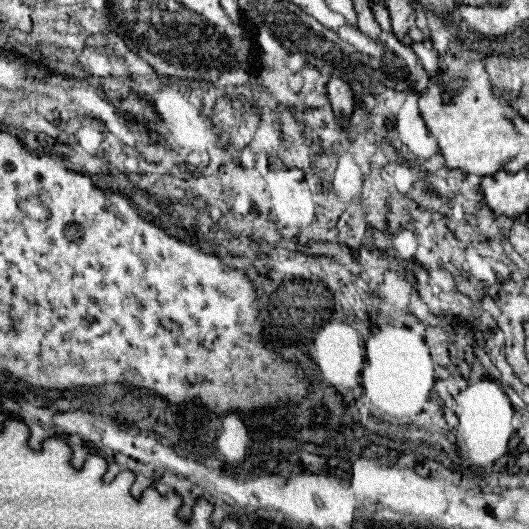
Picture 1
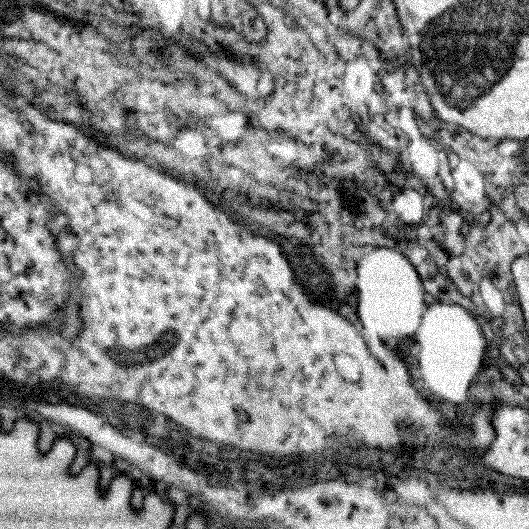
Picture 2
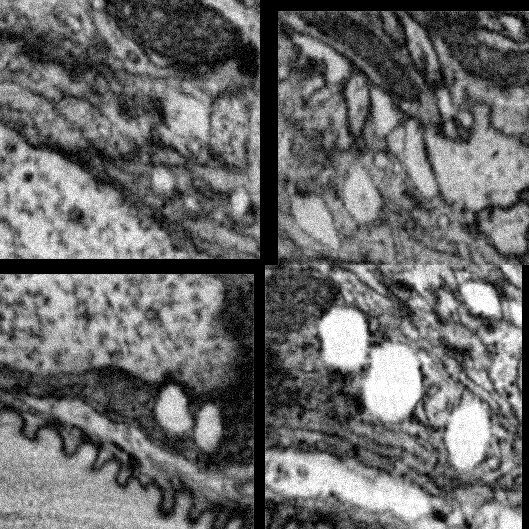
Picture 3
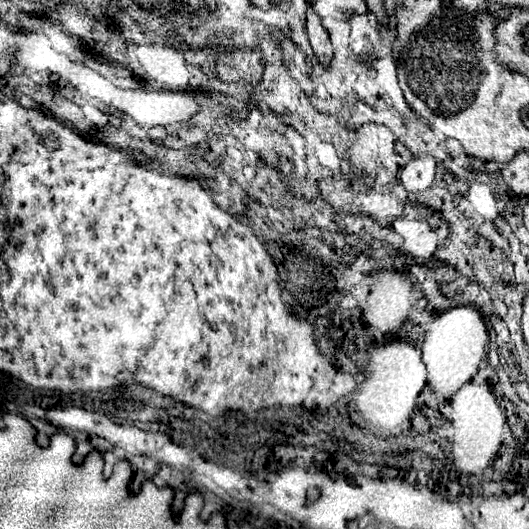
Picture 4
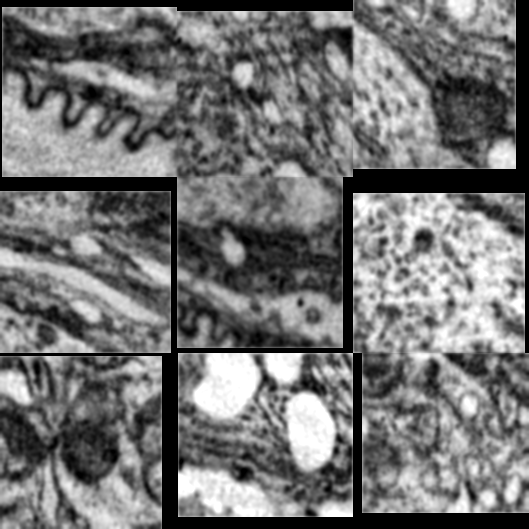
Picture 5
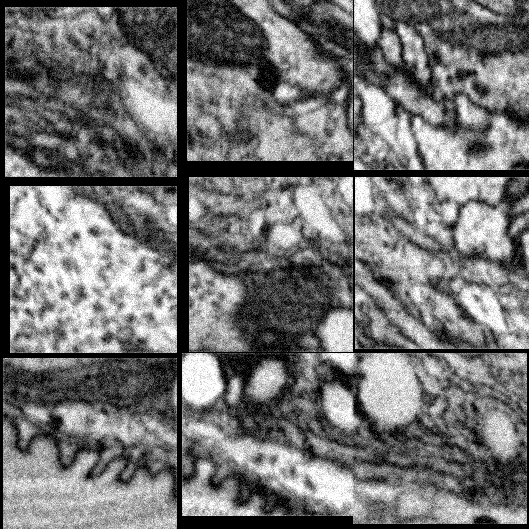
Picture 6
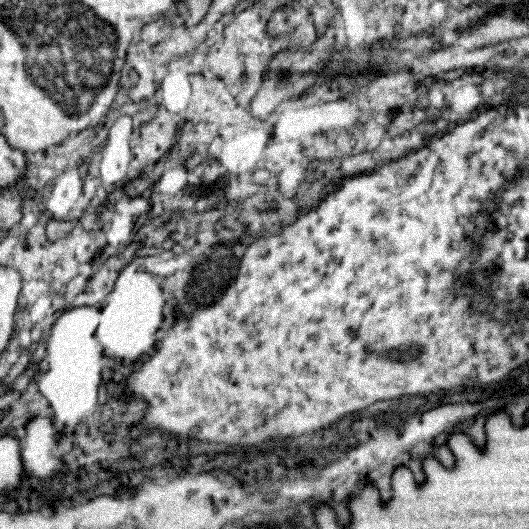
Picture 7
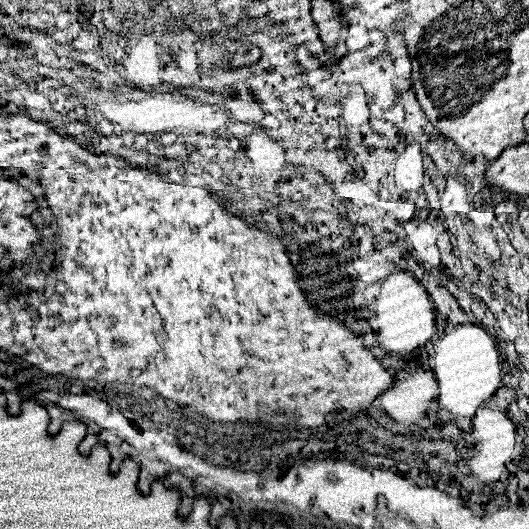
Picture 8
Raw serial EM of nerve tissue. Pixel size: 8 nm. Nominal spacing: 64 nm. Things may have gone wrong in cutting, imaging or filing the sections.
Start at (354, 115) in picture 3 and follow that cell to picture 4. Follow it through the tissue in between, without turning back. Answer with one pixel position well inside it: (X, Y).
(319, 38)

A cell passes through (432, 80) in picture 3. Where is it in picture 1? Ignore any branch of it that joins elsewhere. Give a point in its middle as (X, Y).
(403, 18)

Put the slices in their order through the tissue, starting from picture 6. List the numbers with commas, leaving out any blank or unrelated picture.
6, 3, 1, 5, 4, 8, 7, 2

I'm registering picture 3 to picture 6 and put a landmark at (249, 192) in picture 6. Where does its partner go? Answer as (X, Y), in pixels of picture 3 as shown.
(228, 177)

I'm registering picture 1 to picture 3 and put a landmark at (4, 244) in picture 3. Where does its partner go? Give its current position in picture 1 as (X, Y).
(1, 261)

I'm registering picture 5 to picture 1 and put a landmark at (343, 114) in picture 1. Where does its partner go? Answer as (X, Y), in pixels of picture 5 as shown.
(510, 441)

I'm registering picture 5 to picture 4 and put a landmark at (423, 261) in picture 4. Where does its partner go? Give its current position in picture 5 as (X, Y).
(249, 91)

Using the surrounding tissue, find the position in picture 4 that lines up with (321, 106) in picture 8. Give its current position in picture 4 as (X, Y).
(316, 100)

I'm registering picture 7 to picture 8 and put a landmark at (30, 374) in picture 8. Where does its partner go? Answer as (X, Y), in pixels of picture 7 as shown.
(503, 384)

